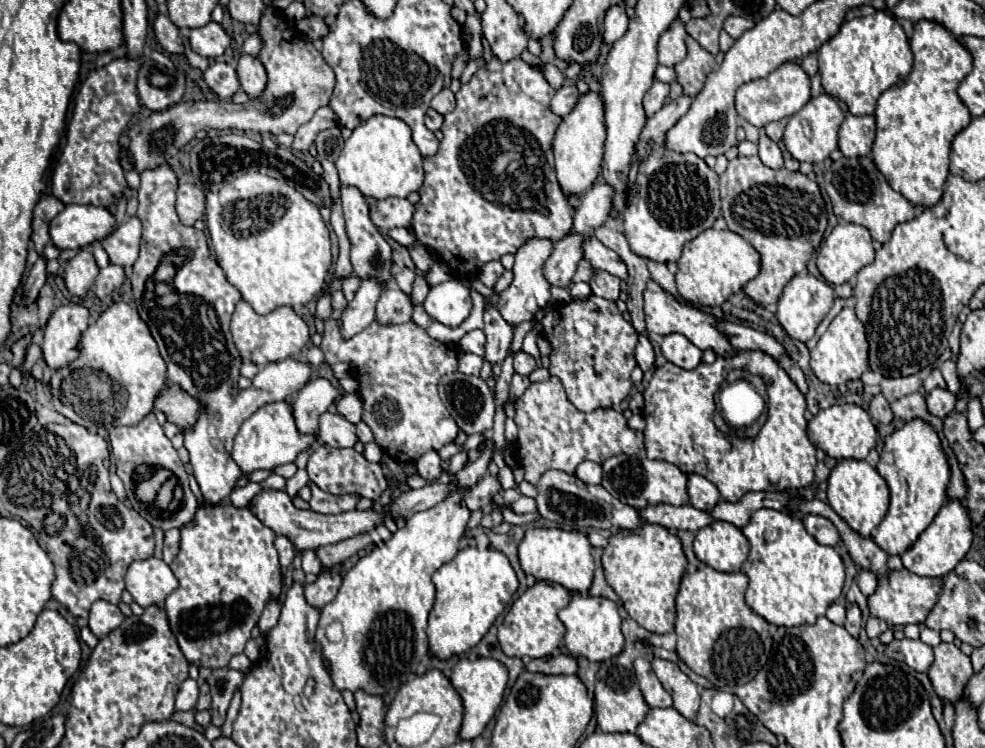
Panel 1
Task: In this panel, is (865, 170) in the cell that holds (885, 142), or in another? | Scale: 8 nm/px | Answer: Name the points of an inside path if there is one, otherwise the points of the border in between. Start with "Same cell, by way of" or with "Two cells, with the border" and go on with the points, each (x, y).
Two cells, with the border (870, 156), (876, 168), (880, 170), (888, 181), (890, 188), (902, 194), (915, 207)

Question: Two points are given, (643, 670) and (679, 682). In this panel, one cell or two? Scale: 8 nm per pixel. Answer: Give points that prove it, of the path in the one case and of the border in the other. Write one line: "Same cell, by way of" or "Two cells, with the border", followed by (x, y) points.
Two cells, with the border (651, 659), (652, 668), (660, 684), (672, 697), (673, 707)

